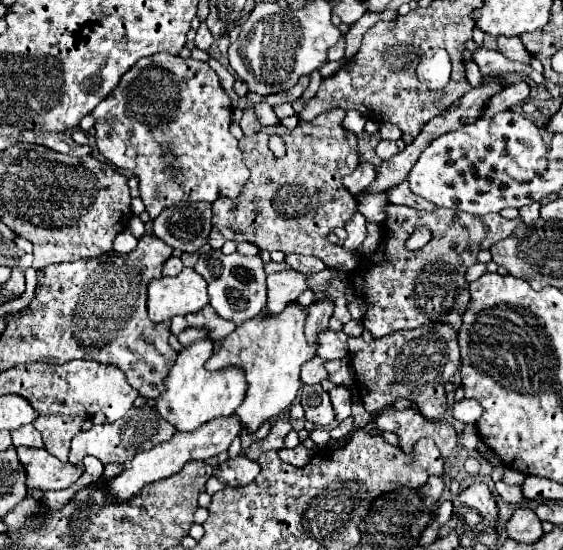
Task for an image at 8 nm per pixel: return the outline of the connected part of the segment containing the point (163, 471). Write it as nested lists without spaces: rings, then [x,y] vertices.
[[[230,416],[230,418],[216,418],[214,422],[206,422],[206,426],[200,426],[198,430],[192,430],[192,432],[176,432],[168,442],[162,442],[148,452],[136,454],[130,462],[126,462],[122,474],[110,480],[110,492],[116,496],[116,500],[124,502],[136,496],[142,486],[176,474],[190,460],[208,460],[208,458],[220,456],[222,452],[228,450],[230,442],[240,434],[240,428],[242,424],[238,422],[238,418]]]

